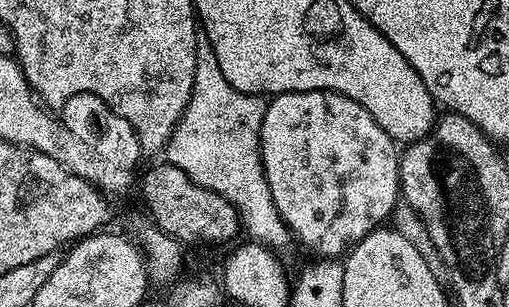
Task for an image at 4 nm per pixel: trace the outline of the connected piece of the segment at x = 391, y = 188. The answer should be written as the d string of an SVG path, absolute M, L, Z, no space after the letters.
M294 91L284 95L276 95L267 103L264 123L260 129L260 157L263 159L265 177L268 179L269 190L273 195L273 202L283 223L292 236L299 238L315 257L339 257L348 249L360 243L368 233L376 230L384 221L392 218L393 212L400 202L399 190L399 156L395 140L373 121L373 117L357 101L332 91Z

